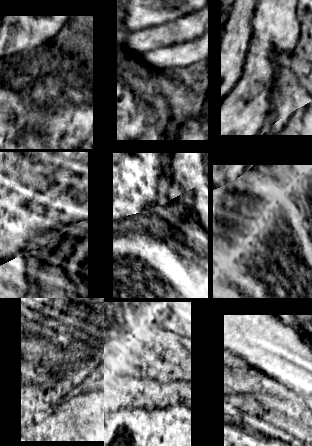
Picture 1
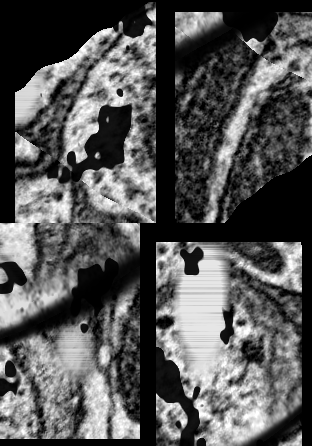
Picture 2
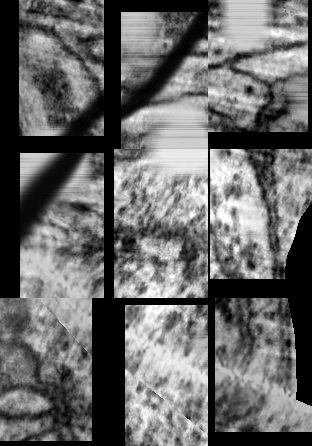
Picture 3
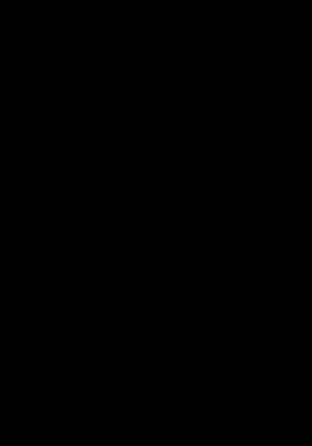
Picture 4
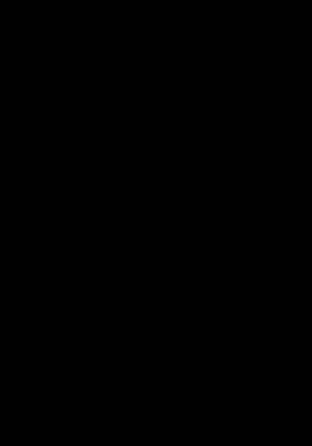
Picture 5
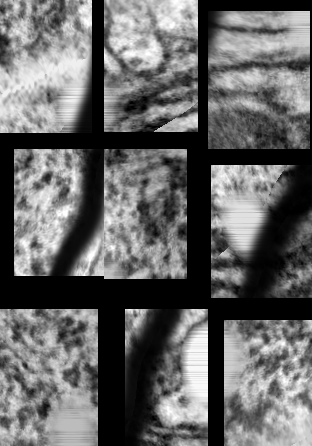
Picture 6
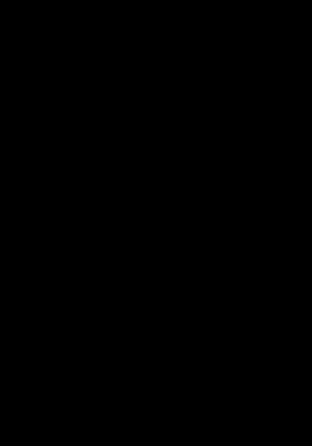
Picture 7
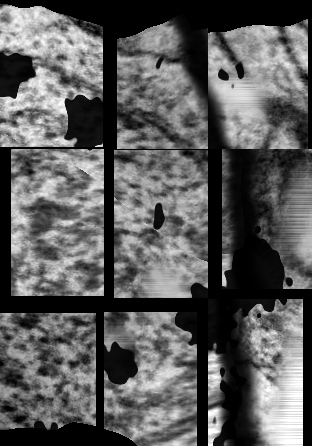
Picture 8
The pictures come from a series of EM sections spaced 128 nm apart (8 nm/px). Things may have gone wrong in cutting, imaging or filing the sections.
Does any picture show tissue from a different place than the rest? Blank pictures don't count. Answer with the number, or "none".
none

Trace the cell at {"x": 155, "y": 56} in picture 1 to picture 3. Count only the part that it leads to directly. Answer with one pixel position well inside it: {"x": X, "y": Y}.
{"x": 17, "y": 399}

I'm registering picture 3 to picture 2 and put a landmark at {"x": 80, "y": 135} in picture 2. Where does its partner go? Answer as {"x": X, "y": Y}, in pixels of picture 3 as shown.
{"x": 239, "y": 203}

